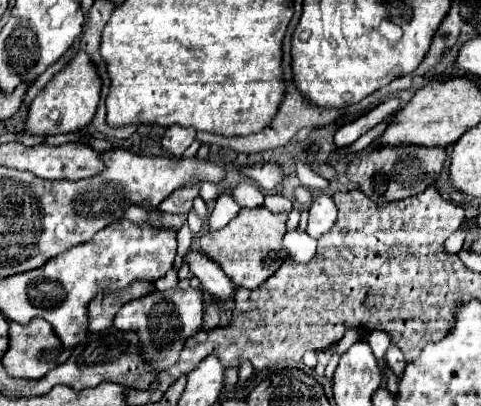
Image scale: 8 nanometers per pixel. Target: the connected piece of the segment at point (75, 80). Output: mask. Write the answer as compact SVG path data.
M80 50L68 66L58 72L44 90L34 98L28 110L24 134L28 136L48 136L48 134L70 134L86 128L96 114L96 106L100 100L100 78L90 58Z

